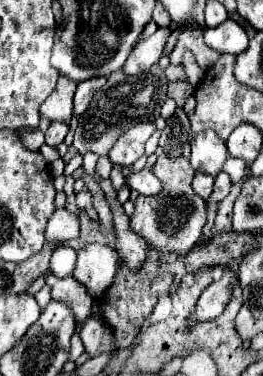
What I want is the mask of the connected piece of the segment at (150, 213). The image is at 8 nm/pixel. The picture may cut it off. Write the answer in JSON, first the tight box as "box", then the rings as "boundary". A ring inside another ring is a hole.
{"box":[130,156,206,252],"boundary":[[[160,156],[152,166],[154,176],[162,182],[158,196],[138,196],[134,202],[134,214],[130,216],[130,228],[144,236],[160,252],[188,252],[202,240],[206,226],[206,202],[190,188],[194,170],[186,158]]]}

